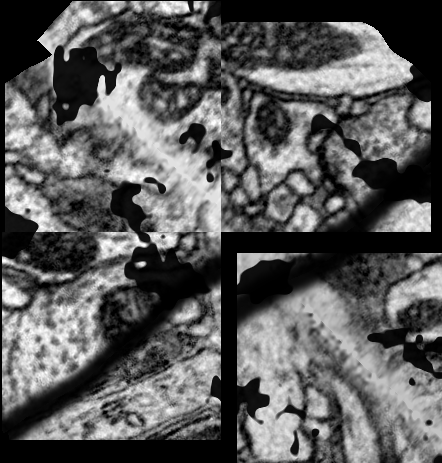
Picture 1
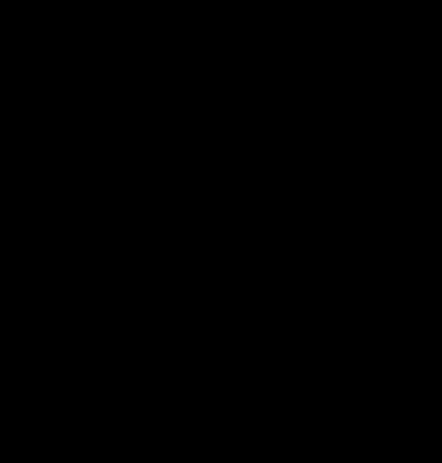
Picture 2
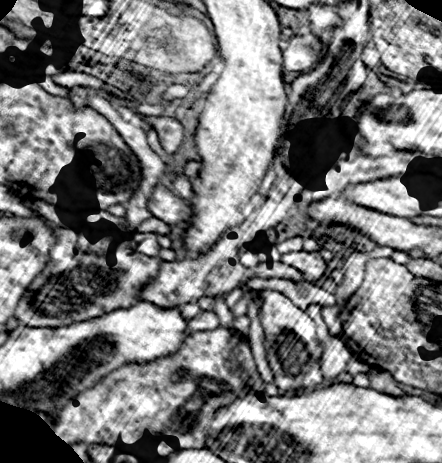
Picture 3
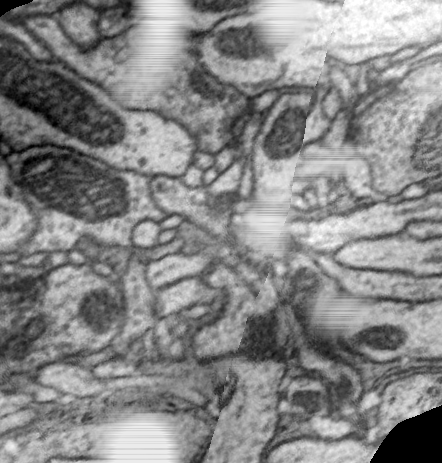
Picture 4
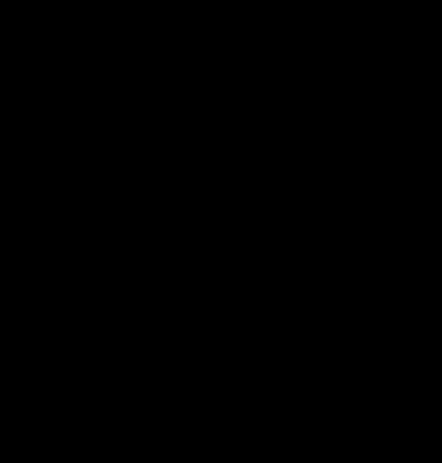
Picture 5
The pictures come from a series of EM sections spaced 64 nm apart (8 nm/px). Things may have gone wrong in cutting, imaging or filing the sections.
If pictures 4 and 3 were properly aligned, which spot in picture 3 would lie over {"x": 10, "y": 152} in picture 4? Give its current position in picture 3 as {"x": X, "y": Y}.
{"x": 11, "y": 323}

